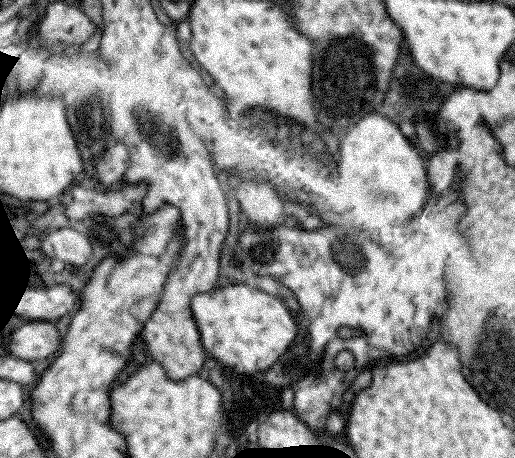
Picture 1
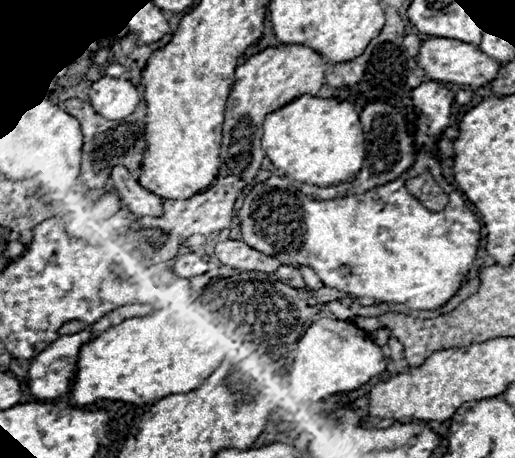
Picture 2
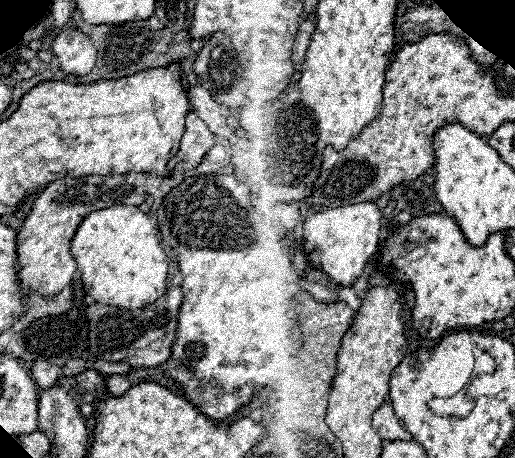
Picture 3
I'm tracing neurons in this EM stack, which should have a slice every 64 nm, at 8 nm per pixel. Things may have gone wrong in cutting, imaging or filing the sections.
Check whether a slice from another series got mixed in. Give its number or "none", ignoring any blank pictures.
none

